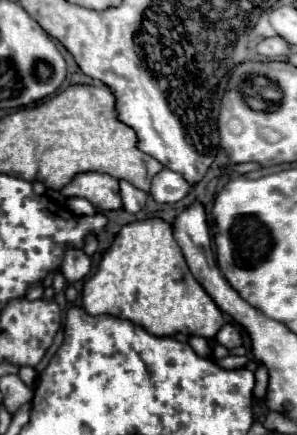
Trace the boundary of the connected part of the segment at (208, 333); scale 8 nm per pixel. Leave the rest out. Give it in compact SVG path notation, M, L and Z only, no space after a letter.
M160 217L140 219L120 229L96 275L84 283L82 307L90 315L126 317L158 337L182 333L212 339L224 325L222 311L192 277L174 241L172 225Z

